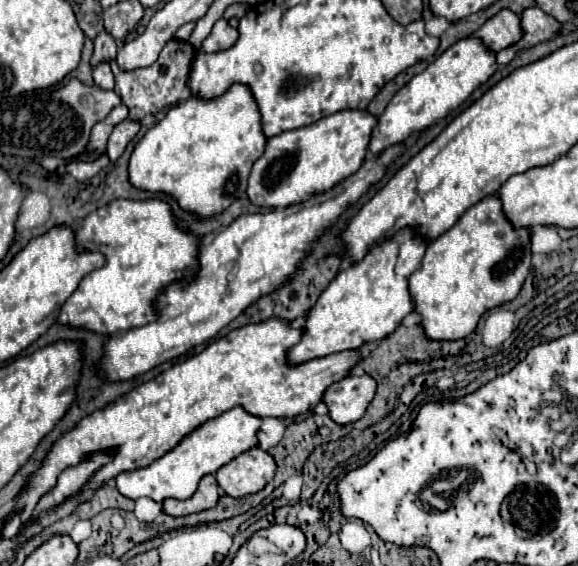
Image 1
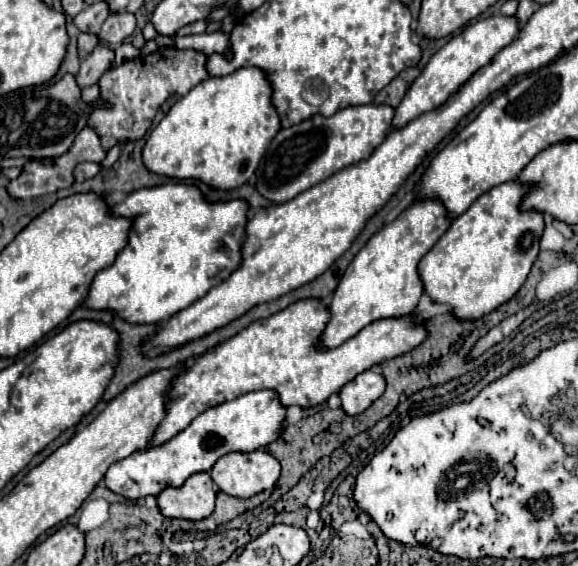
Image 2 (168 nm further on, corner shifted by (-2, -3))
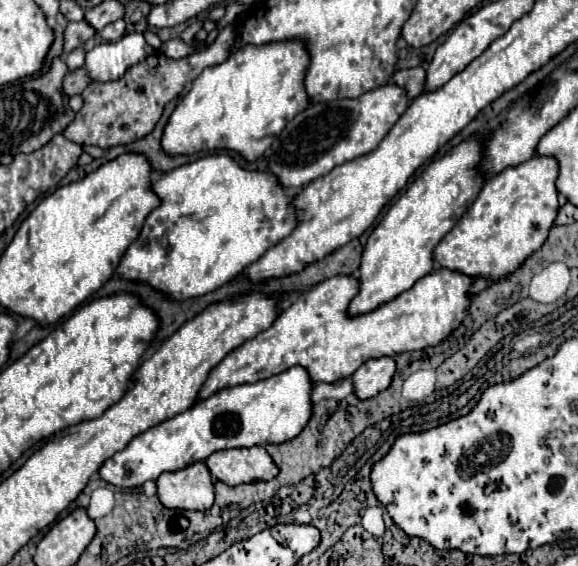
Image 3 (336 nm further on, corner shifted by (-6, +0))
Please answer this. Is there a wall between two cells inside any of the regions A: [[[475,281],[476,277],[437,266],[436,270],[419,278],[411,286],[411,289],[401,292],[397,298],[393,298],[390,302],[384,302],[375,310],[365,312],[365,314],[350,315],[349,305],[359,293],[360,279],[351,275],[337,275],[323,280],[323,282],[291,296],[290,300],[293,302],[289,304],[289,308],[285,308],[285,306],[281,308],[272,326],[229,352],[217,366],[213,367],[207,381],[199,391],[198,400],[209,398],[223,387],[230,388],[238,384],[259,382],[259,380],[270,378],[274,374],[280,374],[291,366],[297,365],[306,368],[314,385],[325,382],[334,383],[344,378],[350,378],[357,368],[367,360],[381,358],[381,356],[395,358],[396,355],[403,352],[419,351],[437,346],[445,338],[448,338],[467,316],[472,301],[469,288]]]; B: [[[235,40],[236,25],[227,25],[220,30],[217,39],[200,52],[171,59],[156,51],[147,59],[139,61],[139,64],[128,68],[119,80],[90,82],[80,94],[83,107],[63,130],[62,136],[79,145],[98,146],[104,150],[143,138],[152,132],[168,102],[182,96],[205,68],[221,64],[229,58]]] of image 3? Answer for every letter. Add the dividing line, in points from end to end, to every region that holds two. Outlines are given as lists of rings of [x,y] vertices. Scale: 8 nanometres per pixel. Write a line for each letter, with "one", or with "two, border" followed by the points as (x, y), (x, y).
A: one
B: one

